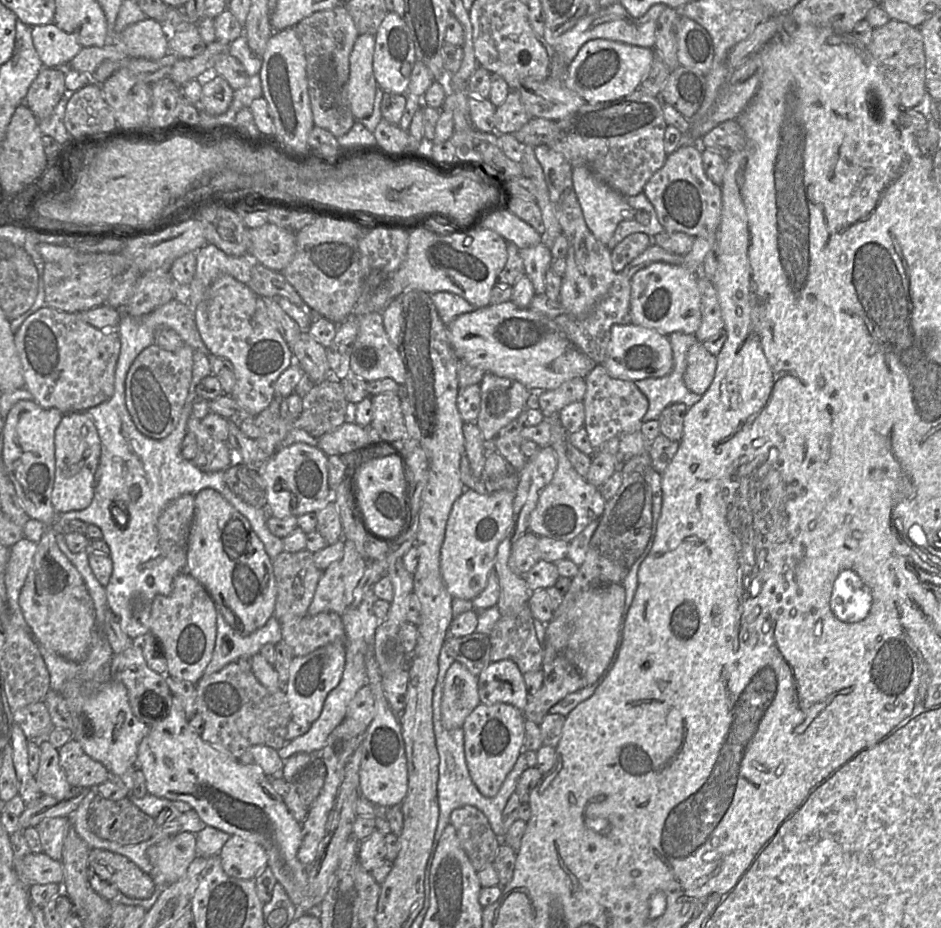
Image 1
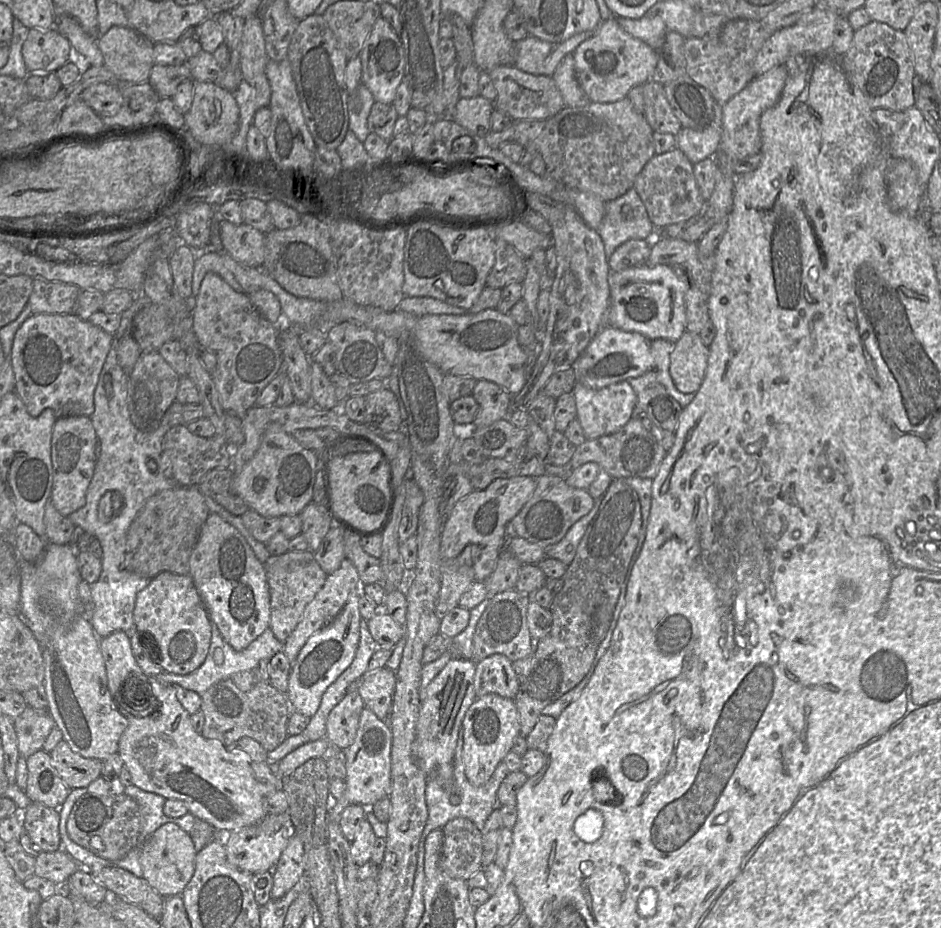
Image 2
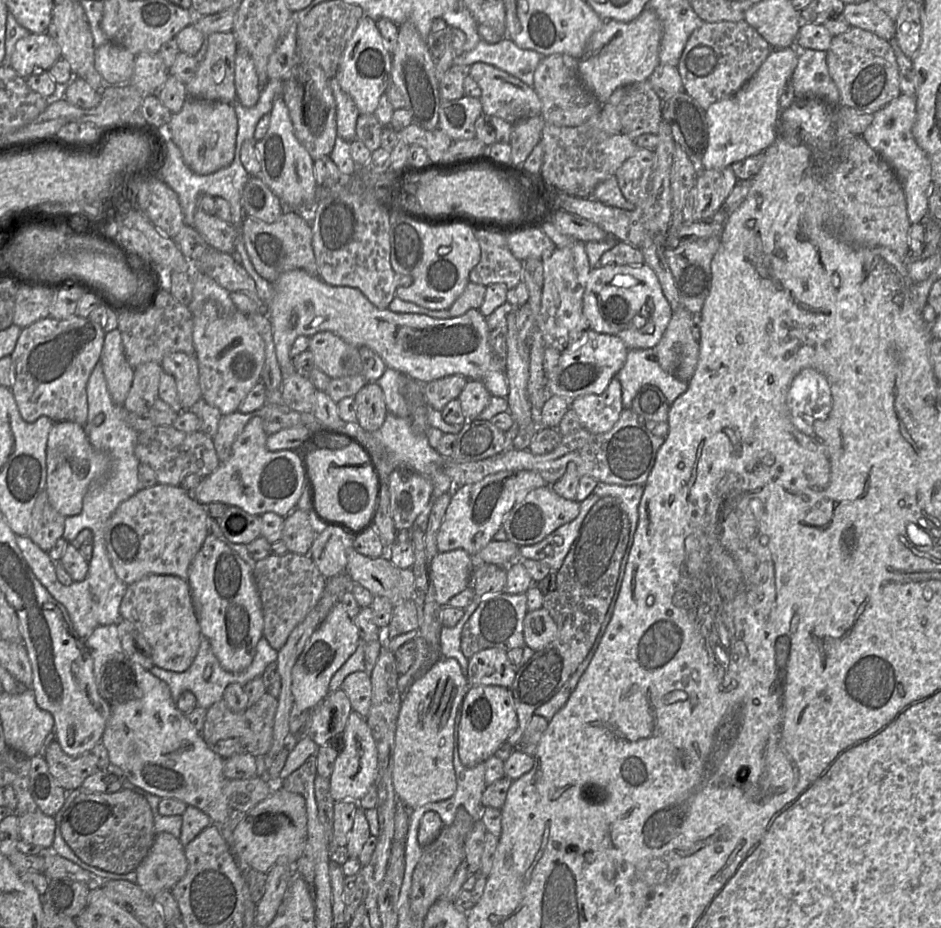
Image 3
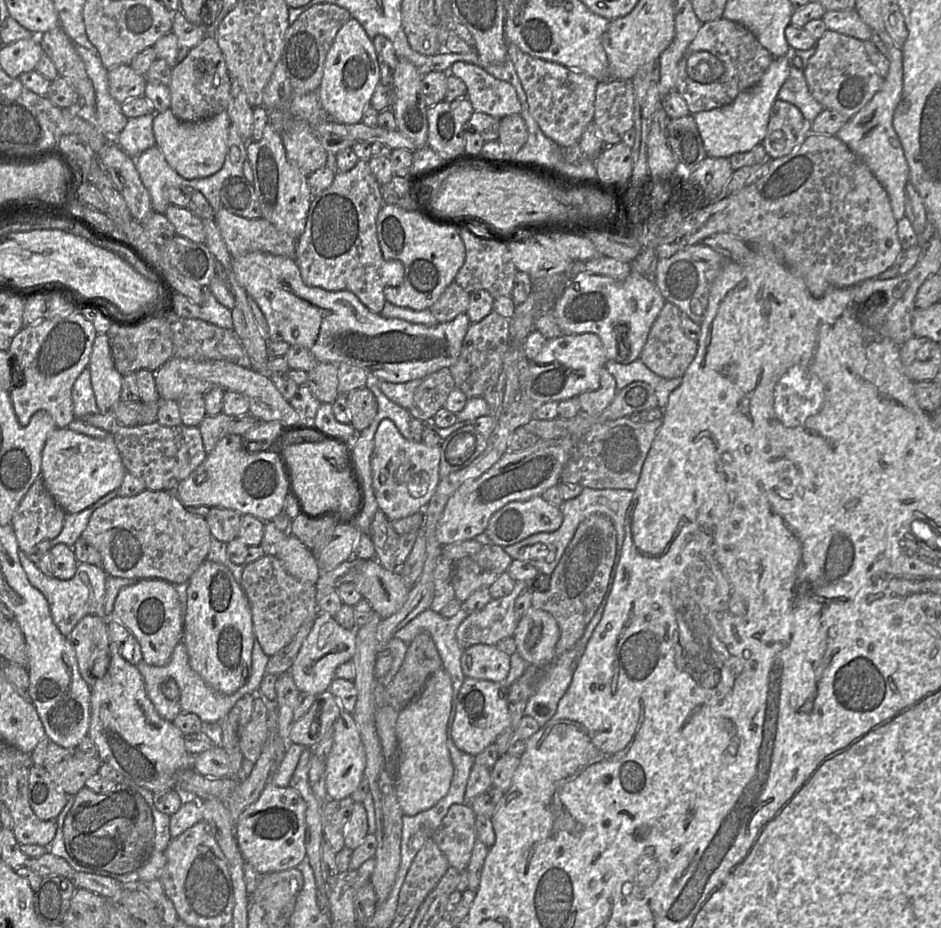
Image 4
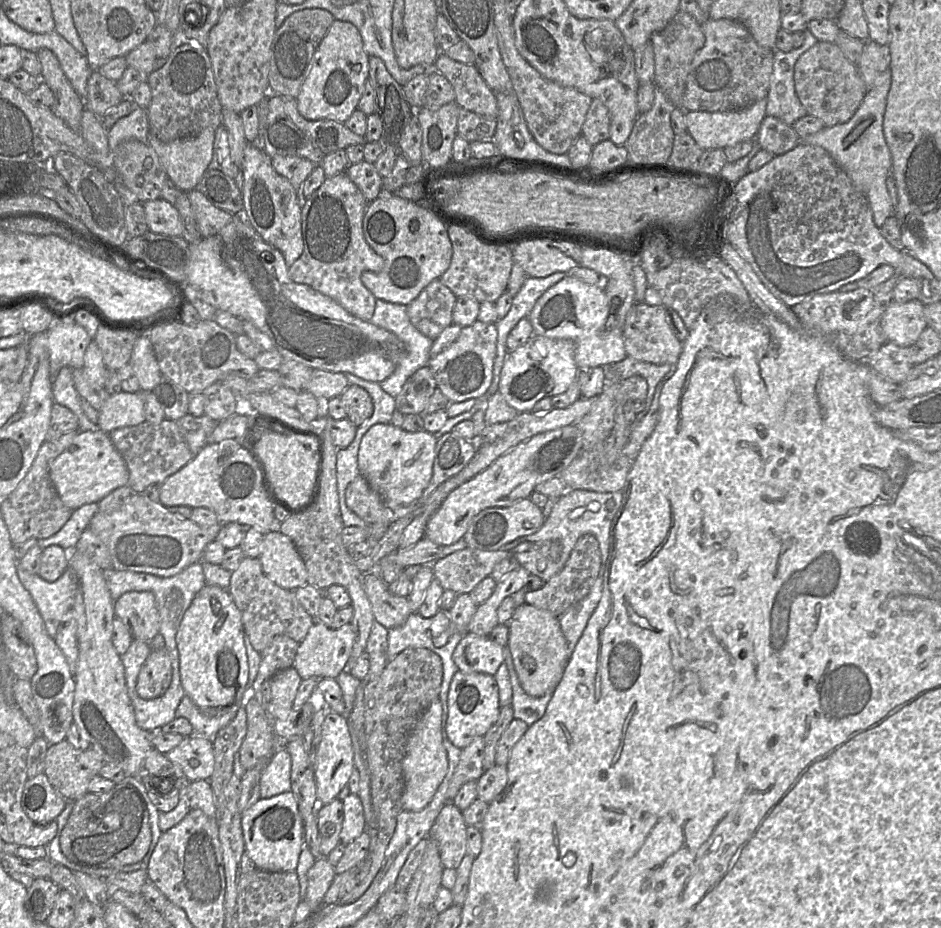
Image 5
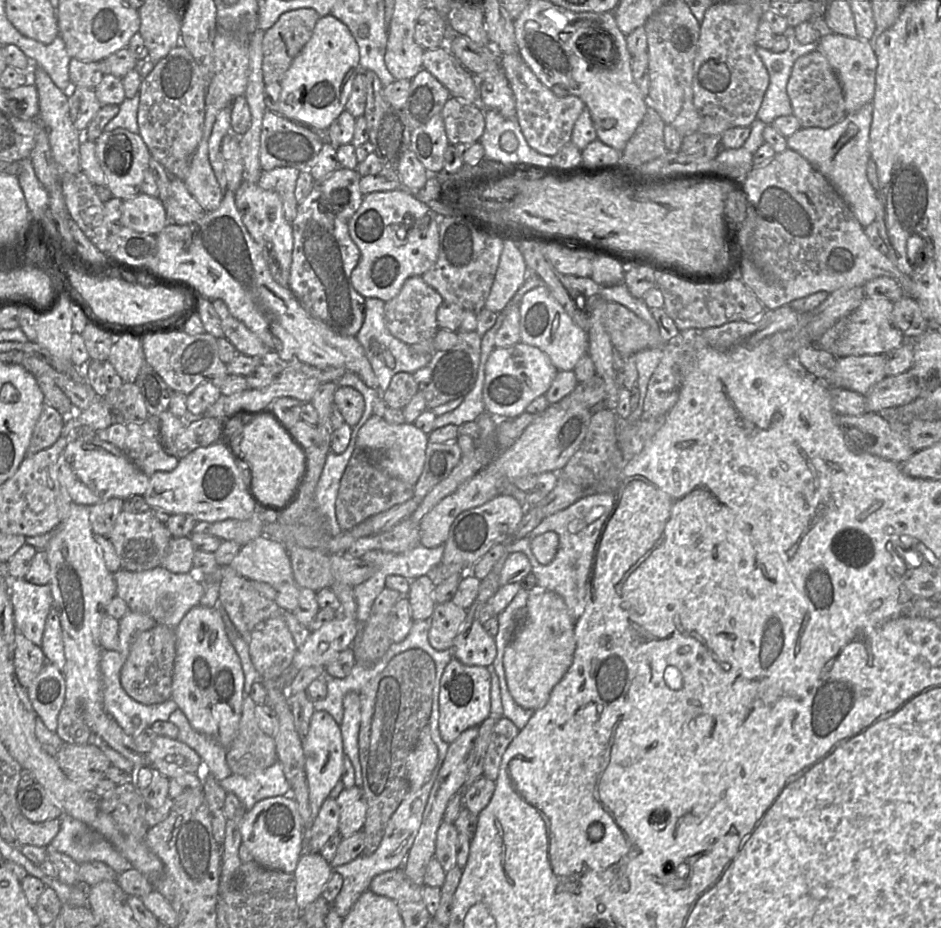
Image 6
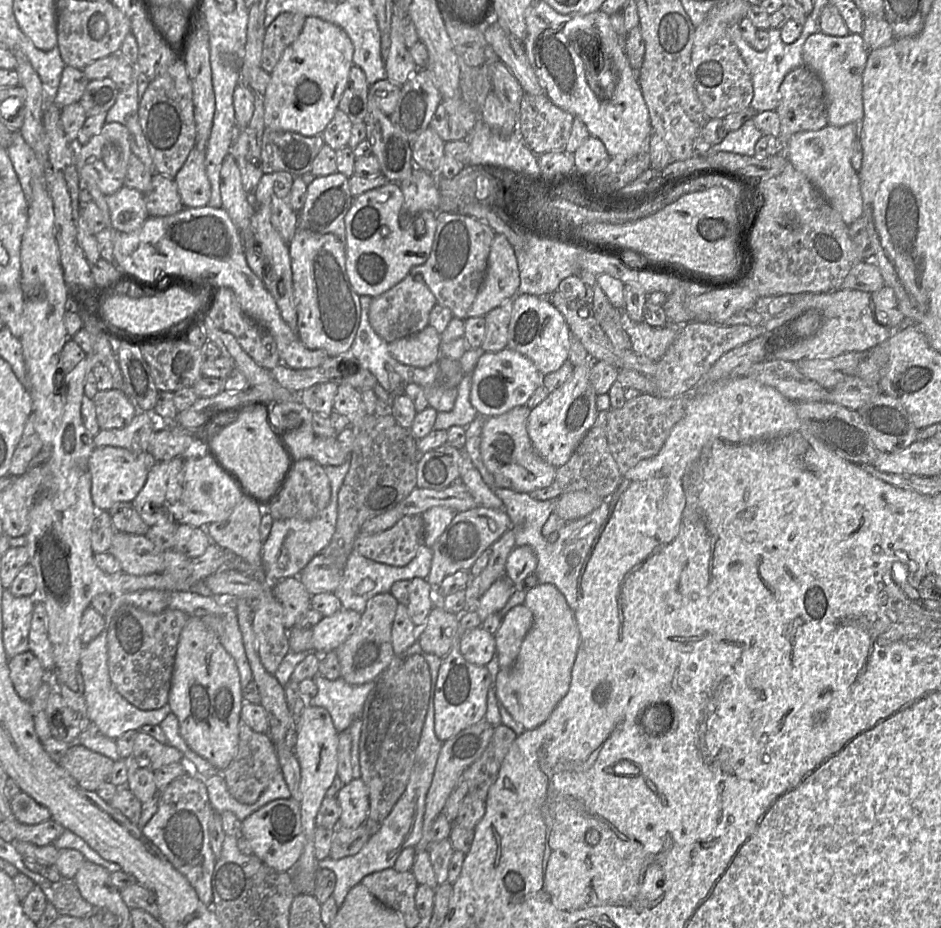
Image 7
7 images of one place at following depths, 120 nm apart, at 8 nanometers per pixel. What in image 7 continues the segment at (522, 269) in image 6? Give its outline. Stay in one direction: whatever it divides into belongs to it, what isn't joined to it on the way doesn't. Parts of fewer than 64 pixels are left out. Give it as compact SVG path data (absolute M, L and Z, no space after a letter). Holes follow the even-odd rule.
M495 234L485 278L465 318L485 316L504 301L512 299L517 295L519 284L516 253L503 235Z

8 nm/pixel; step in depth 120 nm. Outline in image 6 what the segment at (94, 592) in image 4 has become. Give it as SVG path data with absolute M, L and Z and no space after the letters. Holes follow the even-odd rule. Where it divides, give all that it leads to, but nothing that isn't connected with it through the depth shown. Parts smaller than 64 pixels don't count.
M23 578L11 580L10 601L15 632L40 646L45 621L53 607L50 586L32 584Z

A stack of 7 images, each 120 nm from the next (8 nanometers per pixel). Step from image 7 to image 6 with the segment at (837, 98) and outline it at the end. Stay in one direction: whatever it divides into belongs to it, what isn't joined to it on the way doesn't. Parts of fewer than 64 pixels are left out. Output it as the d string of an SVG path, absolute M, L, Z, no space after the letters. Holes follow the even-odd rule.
M835 33L821 35L817 49L828 60L842 86L846 113L850 114L871 102L875 90L877 58L871 41L849 38Z

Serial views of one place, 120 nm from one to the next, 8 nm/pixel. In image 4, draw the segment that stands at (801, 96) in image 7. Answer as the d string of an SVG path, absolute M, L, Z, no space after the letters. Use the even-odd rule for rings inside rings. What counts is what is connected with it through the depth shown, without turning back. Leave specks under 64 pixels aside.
M827 30L817 40L815 48L804 69L808 89L824 109L834 110L850 119L872 99L884 78L871 64L863 41L857 38Z

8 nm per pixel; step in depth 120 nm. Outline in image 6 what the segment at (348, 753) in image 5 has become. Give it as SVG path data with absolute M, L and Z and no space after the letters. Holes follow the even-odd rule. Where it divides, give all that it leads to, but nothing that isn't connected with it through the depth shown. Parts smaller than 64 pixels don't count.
M315 711L310 720L307 735L302 740L305 756L305 775L308 785L312 822L318 816L324 801L330 797L335 785L341 781L344 770L344 747L341 727L326 711Z

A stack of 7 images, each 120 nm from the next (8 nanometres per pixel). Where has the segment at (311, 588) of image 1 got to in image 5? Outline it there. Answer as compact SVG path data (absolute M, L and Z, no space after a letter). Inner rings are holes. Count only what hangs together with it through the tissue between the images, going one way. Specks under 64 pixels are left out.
M244 558L241 561L239 567L231 572L230 584L227 591L241 613L244 632L257 652L261 652L276 635L288 636L300 643L308 633L310 627L315 623L314 617L302 607L292 590L276 585L265 576L258 558Z

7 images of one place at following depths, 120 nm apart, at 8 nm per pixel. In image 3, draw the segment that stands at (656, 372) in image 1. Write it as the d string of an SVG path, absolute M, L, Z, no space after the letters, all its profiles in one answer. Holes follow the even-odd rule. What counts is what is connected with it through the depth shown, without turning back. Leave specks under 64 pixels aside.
M588 329L578 341L560 352L557 366L547 375L550 395L561 396L571 403L579 396L603 392L623 367L628 352L619 337Z

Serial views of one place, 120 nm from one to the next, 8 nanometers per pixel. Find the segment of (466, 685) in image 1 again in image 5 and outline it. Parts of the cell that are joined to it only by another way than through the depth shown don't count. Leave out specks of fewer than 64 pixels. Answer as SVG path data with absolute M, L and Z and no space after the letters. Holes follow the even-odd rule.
M437 698L409 733L407 753L403 760L405 791L402 809L405 811L423 810L433 799L448 772L448 756L442 737L442 718L443 707Z

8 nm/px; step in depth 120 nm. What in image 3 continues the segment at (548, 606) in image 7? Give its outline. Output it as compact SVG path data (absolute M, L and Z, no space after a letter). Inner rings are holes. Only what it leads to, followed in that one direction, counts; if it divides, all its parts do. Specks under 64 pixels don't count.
M544 608L528 611L524 617L523 635L525 646L536 652L555 640L557 624Z

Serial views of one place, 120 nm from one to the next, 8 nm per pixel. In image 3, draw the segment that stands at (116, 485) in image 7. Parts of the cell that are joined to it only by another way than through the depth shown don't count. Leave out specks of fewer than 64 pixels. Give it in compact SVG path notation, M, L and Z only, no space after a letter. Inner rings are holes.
M72 421L54 422L46 447L46 492L53 508L64 517L78 515L82 511L83 498L91 482L109 469L108 455L95 449L90 443L84 425Z

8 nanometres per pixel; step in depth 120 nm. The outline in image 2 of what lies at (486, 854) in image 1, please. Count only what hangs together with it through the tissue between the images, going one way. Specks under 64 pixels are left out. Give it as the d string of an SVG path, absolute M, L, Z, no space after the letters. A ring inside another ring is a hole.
M459 817L450 820L444 827L444 841L441 856L438 861L439 869L445 875L468 880L475 872L482 870L483 833L482 830L468 818Z

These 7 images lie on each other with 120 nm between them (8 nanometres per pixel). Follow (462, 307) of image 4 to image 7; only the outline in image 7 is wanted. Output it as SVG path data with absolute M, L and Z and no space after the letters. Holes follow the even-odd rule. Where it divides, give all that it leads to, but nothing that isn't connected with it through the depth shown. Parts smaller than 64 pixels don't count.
M406 275L389 290L372 298L368 319L373 330L388 343L415 334L428 325L431 309L437 301L421 275Z

